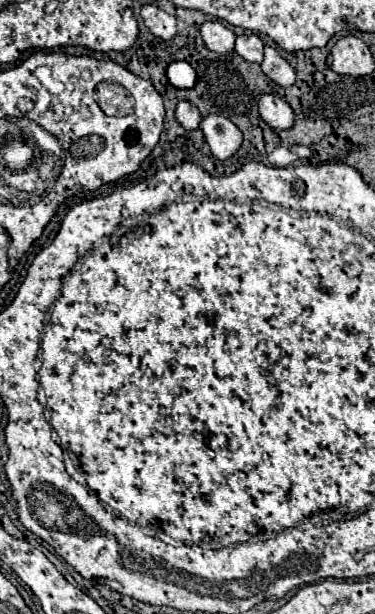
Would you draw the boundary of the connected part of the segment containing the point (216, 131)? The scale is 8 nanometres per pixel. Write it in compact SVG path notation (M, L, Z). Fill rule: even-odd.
M208 115L206 119L202 119L200 129L210 147L210 153L220 161L232 157L242 145L240 129L222 115Z

